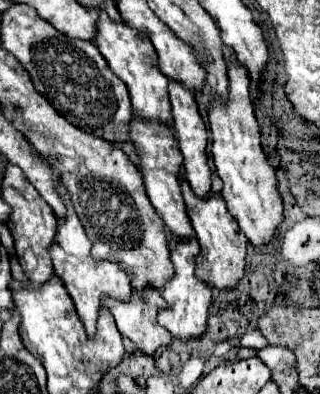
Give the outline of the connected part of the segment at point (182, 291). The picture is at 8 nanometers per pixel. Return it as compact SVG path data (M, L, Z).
M171 240L171 260L175 264L175 276L167 282L167 286L161 290L167 308L159 310L159 324L171 332L173 338L179 338L181 342L197 340L207 330L207 318L209 318L209 306L211 306L211 288L205 286L195 276L195 258L199 254L199 242L197 240Z

